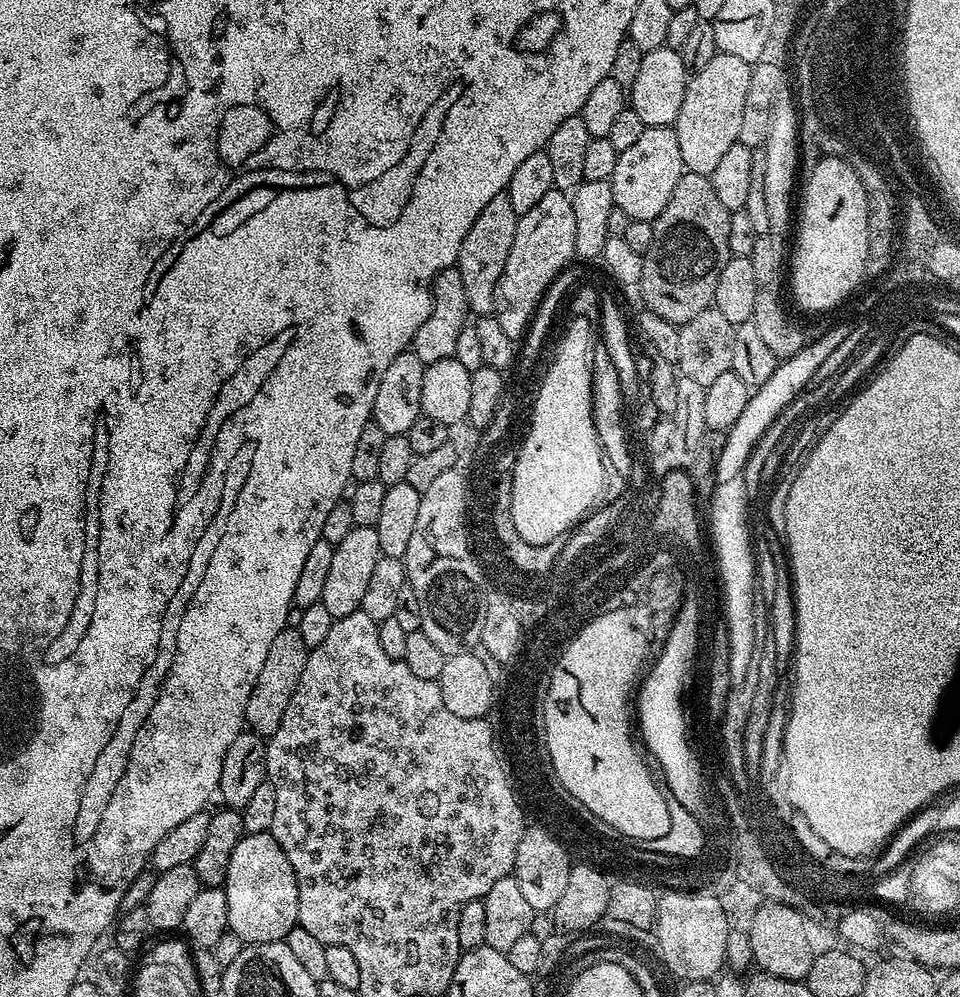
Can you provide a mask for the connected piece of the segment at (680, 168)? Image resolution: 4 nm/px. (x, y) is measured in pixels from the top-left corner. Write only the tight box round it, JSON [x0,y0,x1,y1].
[611,127,685,220]

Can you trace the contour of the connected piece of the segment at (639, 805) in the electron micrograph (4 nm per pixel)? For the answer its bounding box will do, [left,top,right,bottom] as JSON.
[544,616,670,842]

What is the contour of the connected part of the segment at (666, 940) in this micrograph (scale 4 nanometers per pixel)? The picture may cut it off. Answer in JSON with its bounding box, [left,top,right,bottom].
[655,890,726,981]

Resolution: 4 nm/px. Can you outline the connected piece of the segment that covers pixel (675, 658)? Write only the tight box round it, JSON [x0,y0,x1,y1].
[638,598,702,810]

